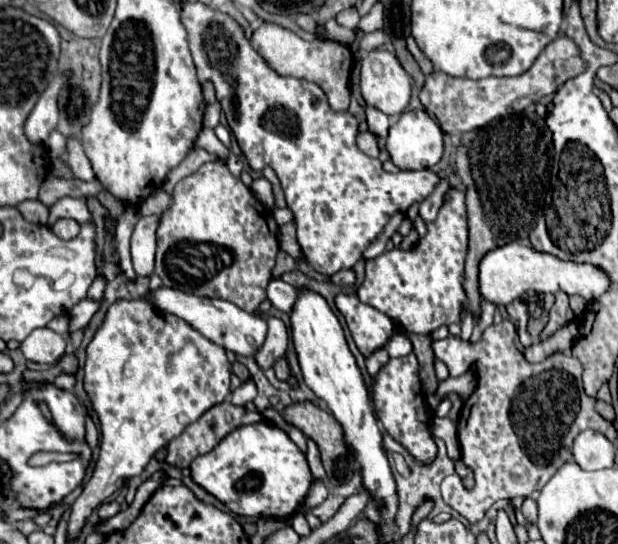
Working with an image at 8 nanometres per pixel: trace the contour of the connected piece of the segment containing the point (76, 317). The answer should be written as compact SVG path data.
M82 299L76 307L72 307L68 311L68 319L70 319L70 333L84 329L88 325L88 321L92 319L92 315L98 311L100 301L90 301L90 299Z

